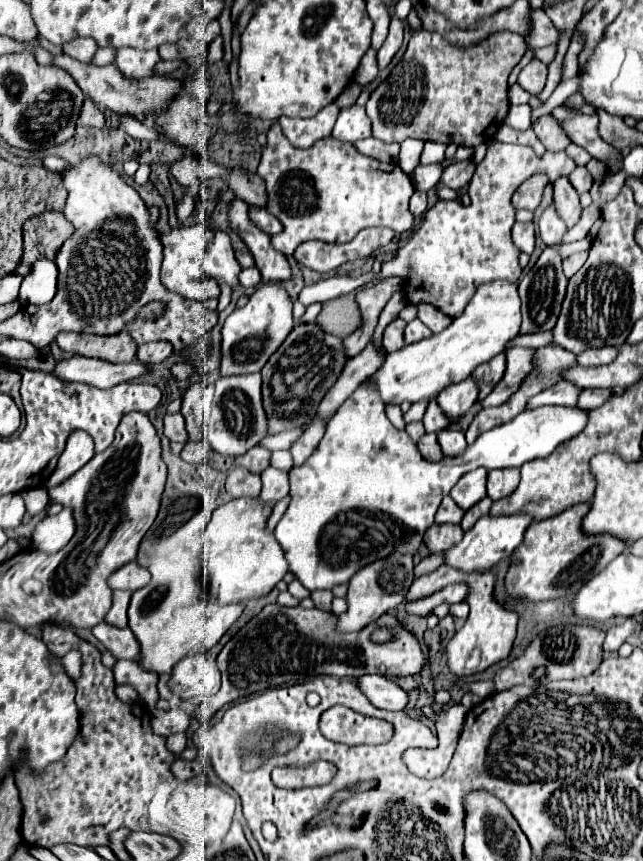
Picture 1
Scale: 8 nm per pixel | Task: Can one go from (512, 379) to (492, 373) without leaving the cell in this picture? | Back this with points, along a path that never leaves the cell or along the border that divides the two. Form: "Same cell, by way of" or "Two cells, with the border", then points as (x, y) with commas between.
Two cells, with the border (479, 400), (483, 400), (493, 390), (493, 387), (497, 385), (499, 381), (501, 381), (502, 376), (505, 374), (505, 353)

